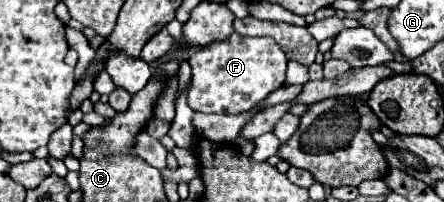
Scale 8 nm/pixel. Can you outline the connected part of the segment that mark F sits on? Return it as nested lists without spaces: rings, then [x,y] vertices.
[[[232,33],[226,39],[204,45],[198,53],[188,57],[192,67],[192,87],[188,91],[188,105],[200,113],[236,115],[250,109],[264,109],[262,101],[284,85],[286,55],[270,37],[244,37]]]

